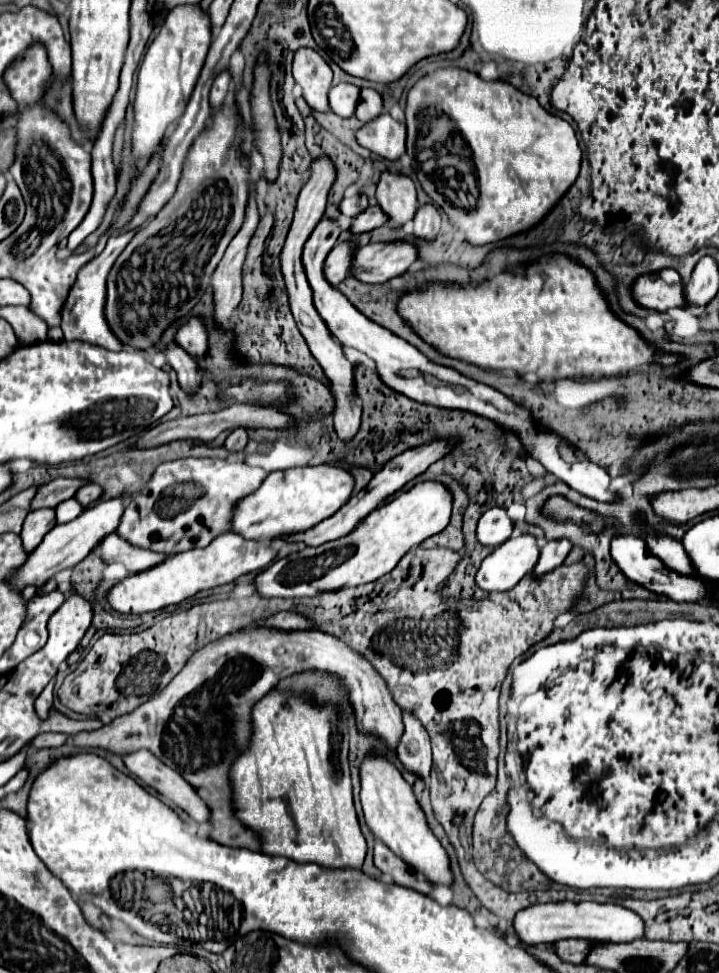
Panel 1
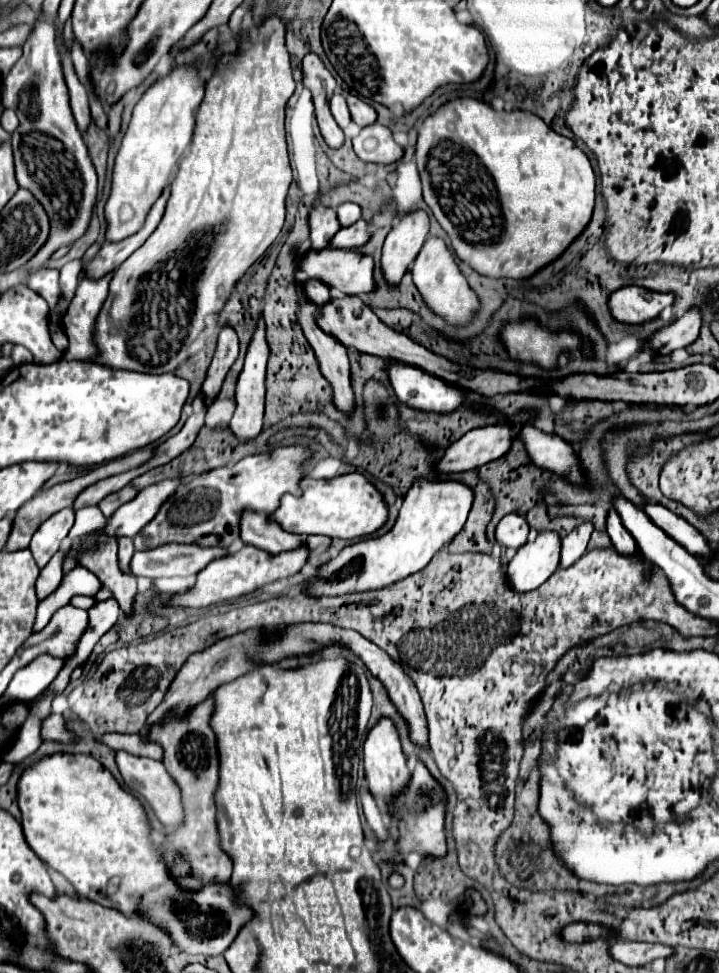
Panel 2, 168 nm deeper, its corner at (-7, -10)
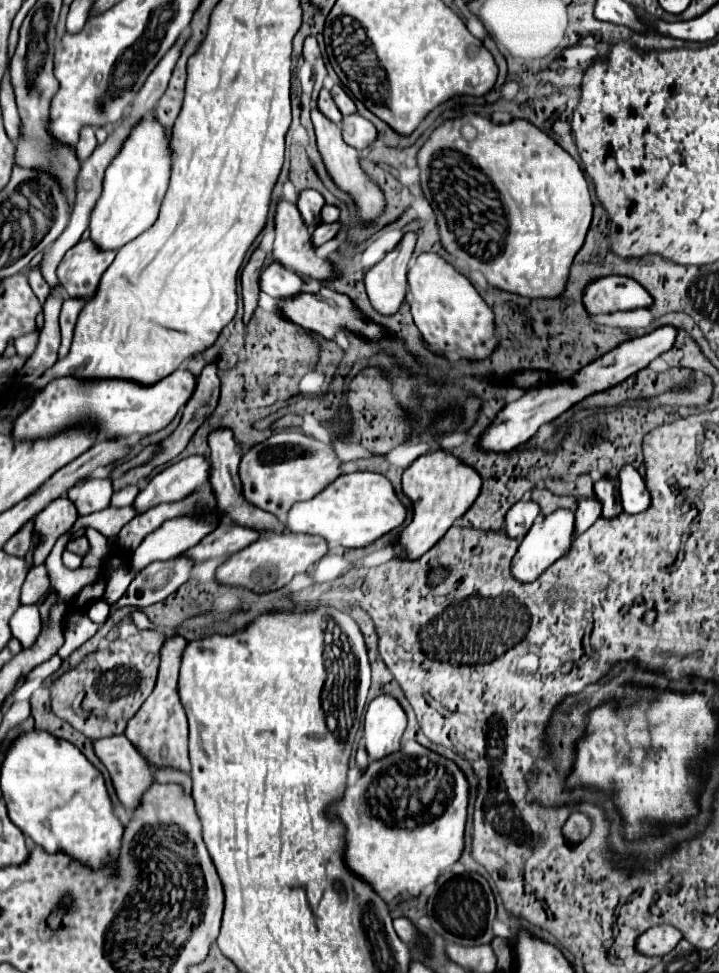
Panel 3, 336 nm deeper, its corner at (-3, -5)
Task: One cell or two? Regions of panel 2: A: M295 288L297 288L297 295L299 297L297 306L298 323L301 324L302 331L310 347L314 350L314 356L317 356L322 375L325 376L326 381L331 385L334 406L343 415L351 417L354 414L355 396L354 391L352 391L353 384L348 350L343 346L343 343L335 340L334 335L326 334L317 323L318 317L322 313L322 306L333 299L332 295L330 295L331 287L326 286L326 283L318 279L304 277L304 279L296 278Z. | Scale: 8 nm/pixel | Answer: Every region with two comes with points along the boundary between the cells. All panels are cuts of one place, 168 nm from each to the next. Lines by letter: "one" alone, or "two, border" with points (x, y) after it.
A: two, border (303, 279), (302, 291), (305, 296), (321, 306)

